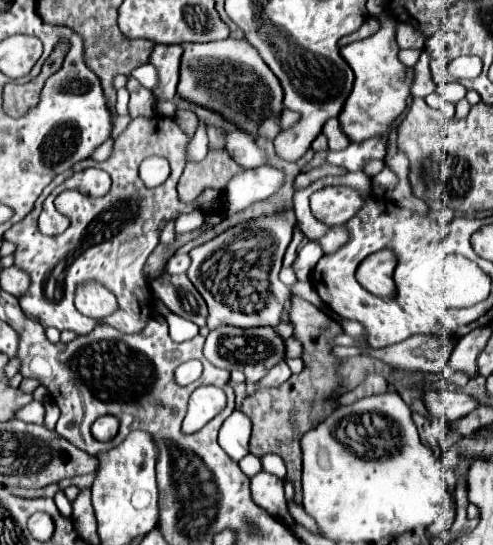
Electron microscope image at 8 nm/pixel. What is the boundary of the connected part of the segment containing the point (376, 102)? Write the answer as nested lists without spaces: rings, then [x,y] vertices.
[[[386,17],[380,31],[364,41],[350,43],[342,47],[342,57],[352,67],[356,81],[350,97],[344,103],[340,129],[348,137],[348,141],[364,141],[370,137],[380,137],[388,133],[390,125],[404,113],[406,99],[410,95],[410,85],[414,79],[414,69],[406,67],[398,59],[398,45],[394,39],[396,21]]]

